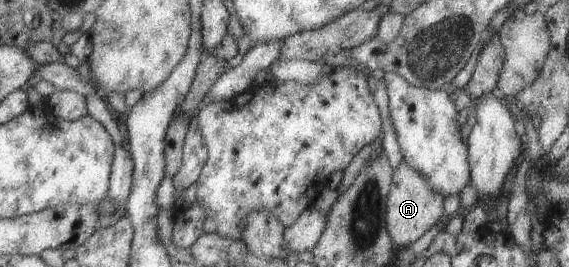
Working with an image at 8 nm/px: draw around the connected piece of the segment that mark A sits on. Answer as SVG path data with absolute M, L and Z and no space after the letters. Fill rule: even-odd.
M404 160L398 163L398 167L392 170L390 189L385 203L385 222L388 237L395 248L405 248L412 245L418 237L424 235L430 227L436 225L443 217L443 199L436 195L426 183L426 179L412 167L408 167Z

